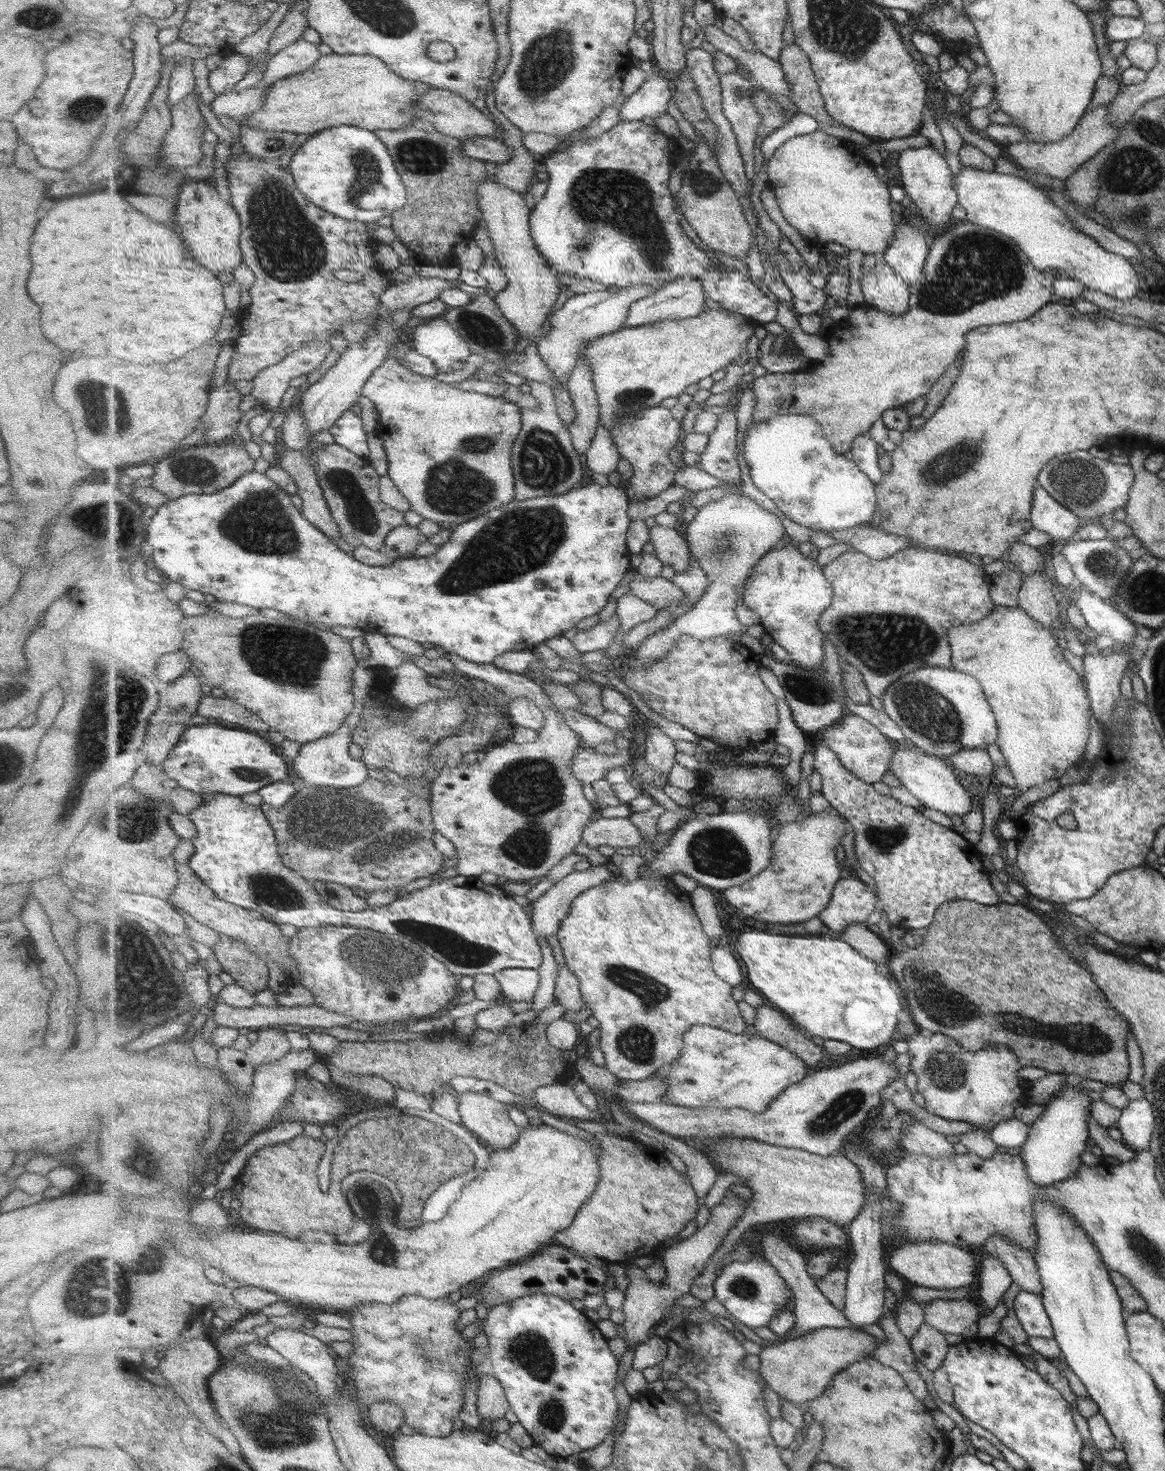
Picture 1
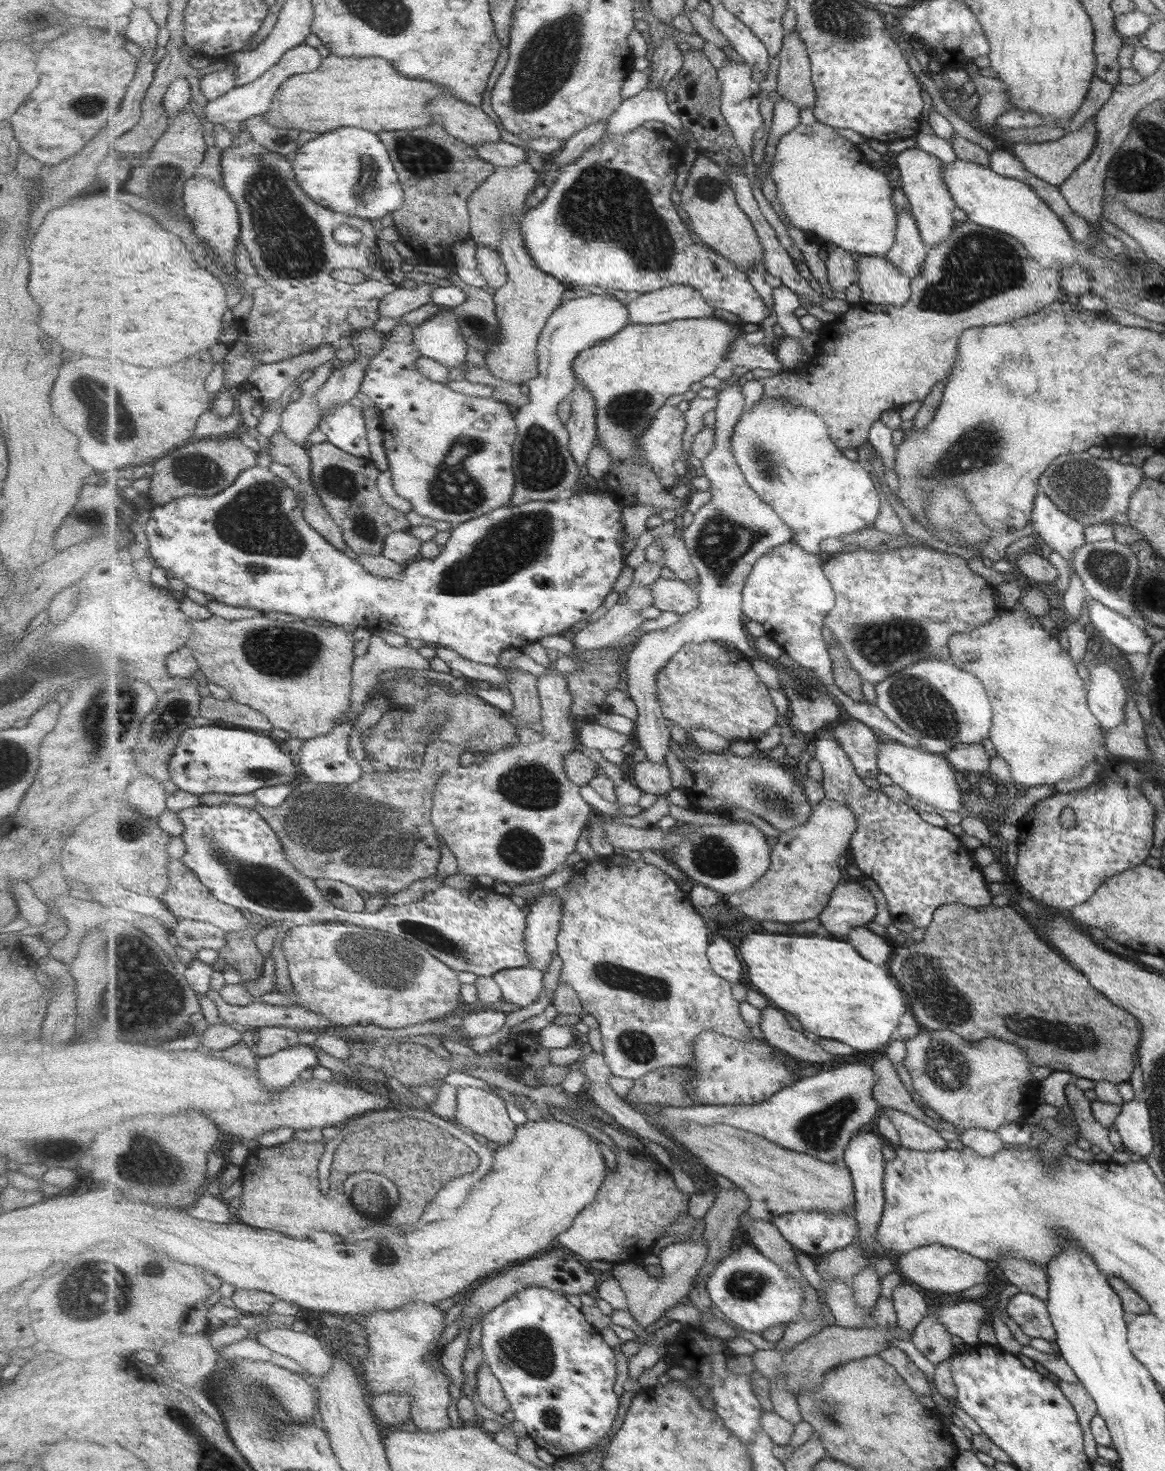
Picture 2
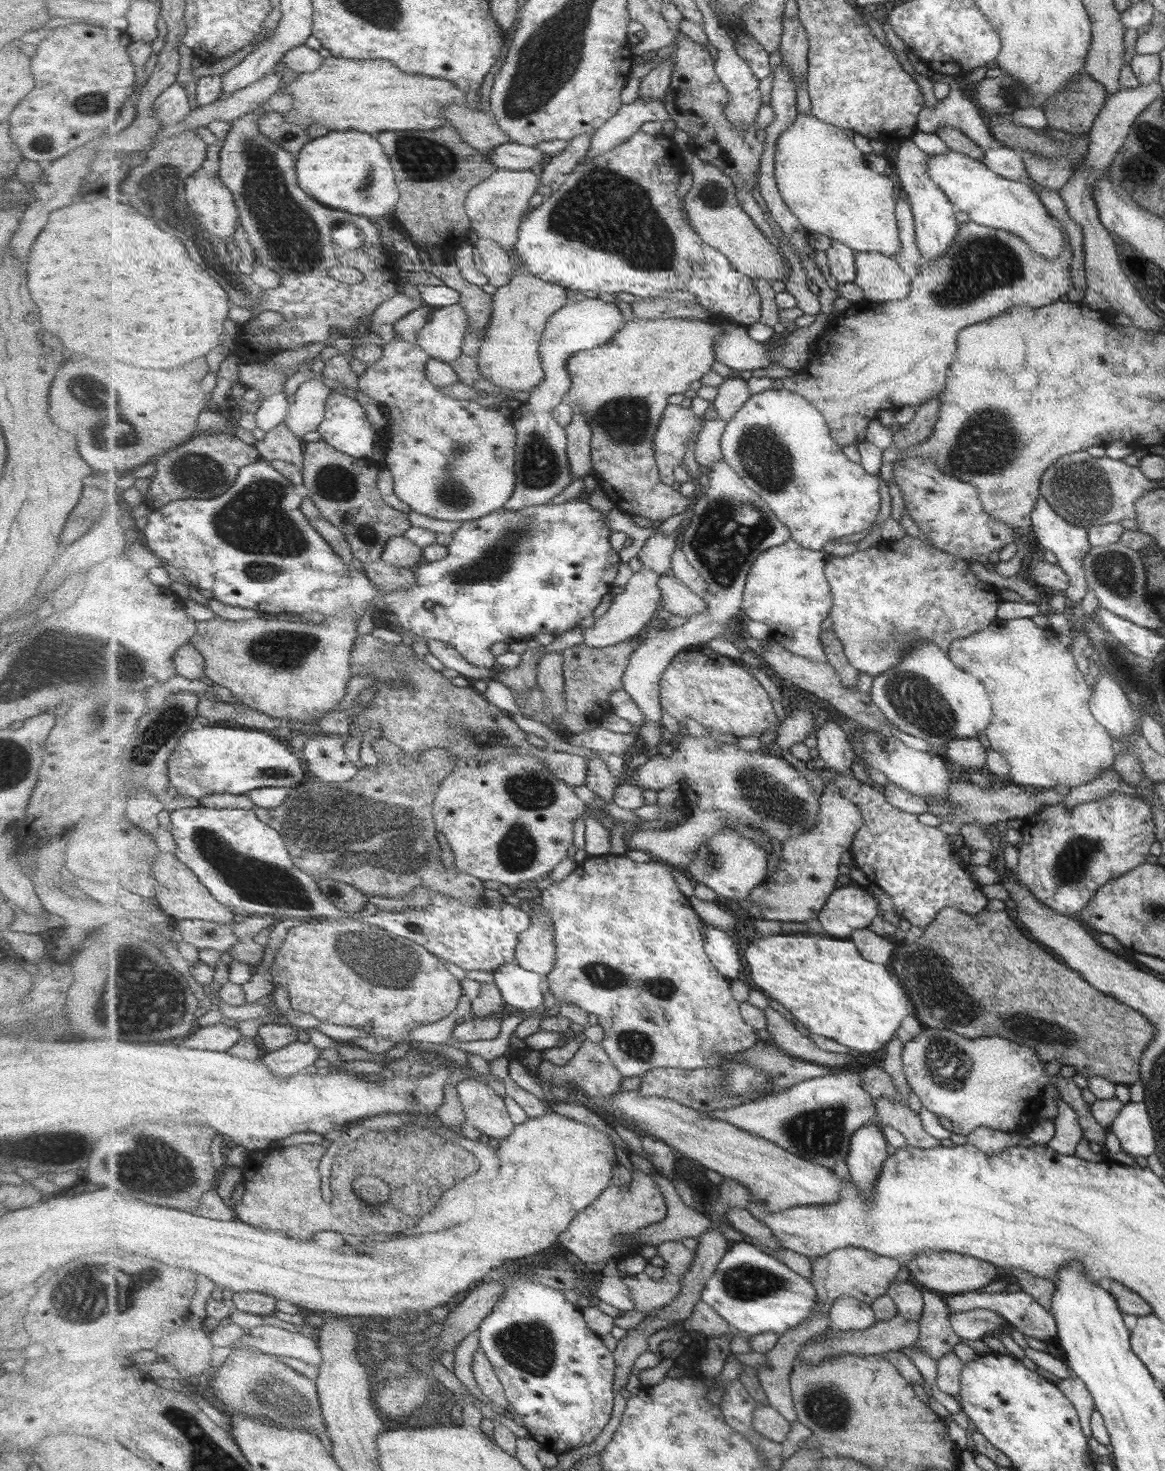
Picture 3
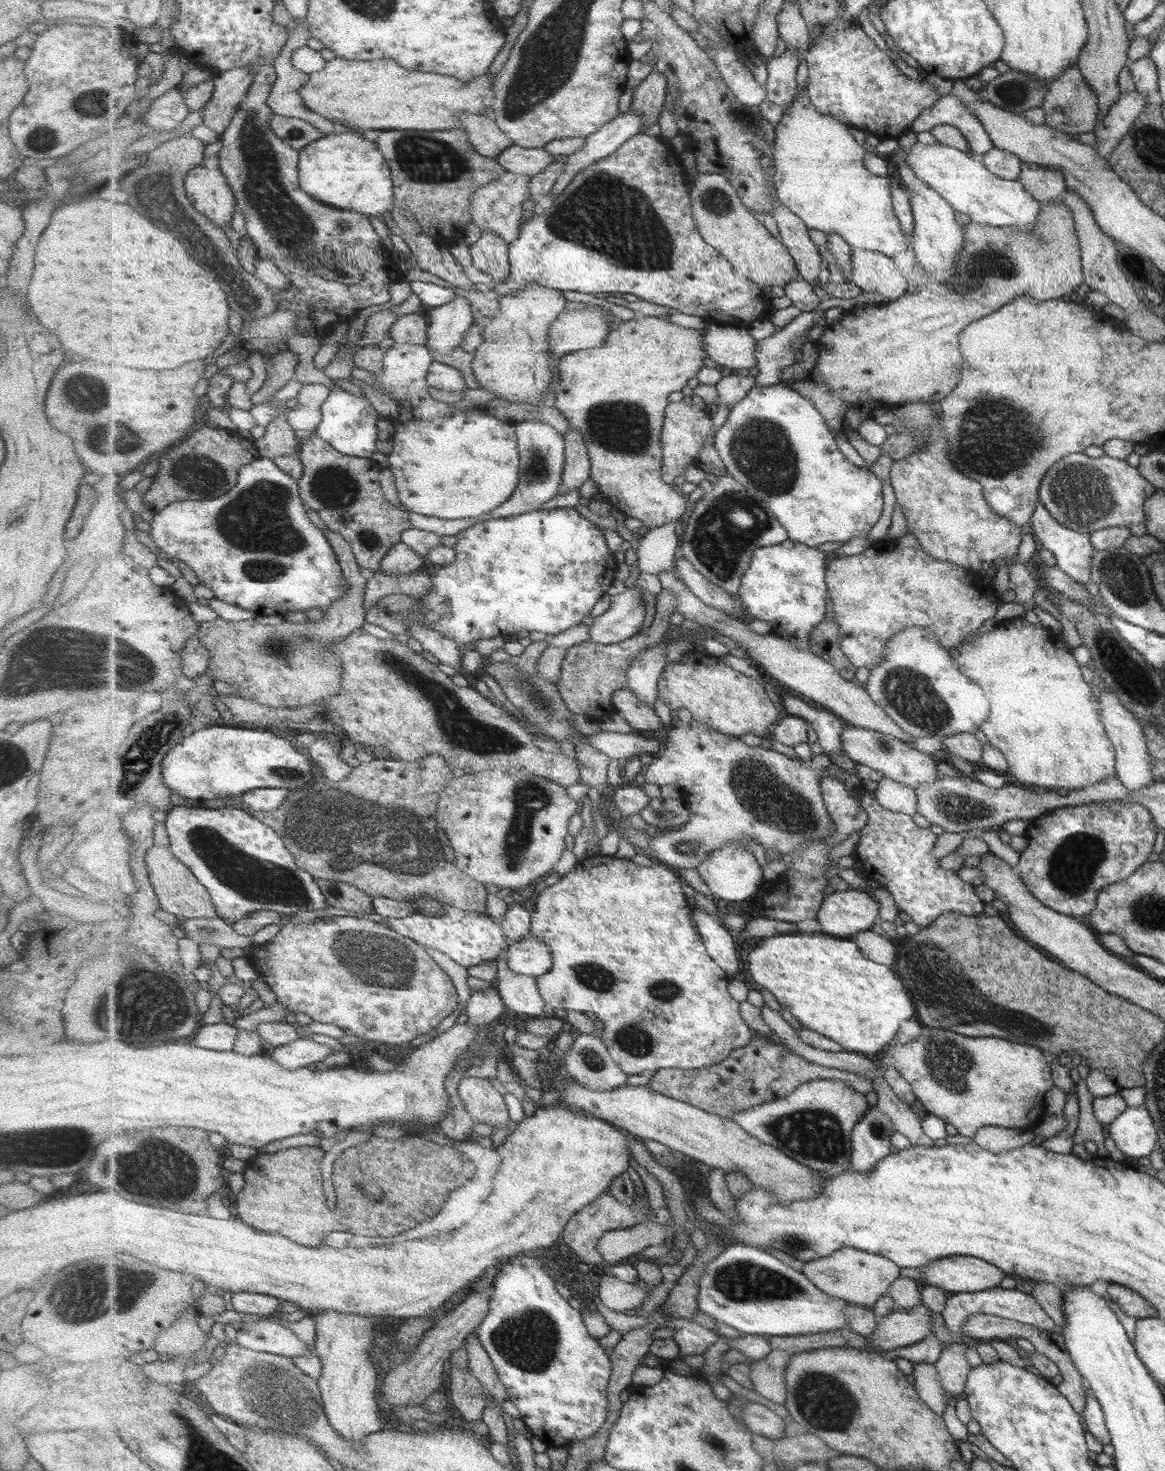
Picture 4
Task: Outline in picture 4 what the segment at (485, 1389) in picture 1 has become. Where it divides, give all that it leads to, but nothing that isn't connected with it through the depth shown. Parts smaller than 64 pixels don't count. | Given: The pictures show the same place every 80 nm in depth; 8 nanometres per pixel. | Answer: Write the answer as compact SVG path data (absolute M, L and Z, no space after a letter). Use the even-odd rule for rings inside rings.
M478 1332L471 1333L464 1344L469 1353L469 1368L484 1384L488 1396L493 1396L499 1402L509 1399L508 1388L499 1378L498 1370L491 1361L483 1343L479 1340Z

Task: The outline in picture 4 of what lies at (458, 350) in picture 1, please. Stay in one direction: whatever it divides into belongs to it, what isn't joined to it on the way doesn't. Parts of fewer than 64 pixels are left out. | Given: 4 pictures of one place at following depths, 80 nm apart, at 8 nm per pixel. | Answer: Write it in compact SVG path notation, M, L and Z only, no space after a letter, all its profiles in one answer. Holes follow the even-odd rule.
M461 294L457 296L450 304L439 306L429 313L430 326L428 327L428 344L427 348L436 350L440 353L449 354L455 350L464 339L465 333L474 326L473 311L471 312L471 302Z

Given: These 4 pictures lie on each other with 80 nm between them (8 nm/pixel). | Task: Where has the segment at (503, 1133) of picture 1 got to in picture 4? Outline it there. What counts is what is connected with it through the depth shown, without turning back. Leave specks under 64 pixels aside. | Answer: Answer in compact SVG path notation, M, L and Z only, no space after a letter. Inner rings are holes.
M466 1077L459 1085L459 1094L475 1122L494 1126L495 1131L509 1124L505 1095L495 1090L489 1079Z

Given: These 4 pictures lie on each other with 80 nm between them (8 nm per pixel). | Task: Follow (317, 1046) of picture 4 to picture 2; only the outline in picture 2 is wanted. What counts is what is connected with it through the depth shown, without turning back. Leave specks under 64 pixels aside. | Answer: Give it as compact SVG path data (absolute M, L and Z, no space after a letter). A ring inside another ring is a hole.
M297 1045L260 1058L260 1079L270 1091L286 1089L299 1077L317 1066L317 1054L312 1046Z

